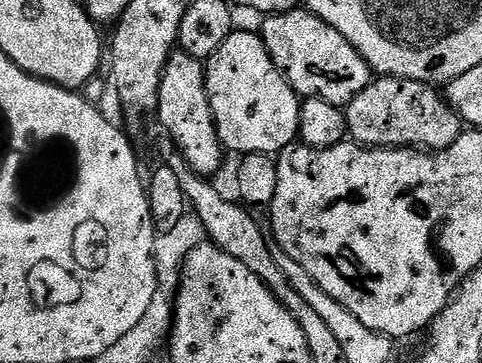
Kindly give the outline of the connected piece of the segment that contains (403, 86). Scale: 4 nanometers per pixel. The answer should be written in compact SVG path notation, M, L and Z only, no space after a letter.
M377 76L365 89L358 91L358 95L354 95L354 99L346 107L346 116L348 137L353 142L373 149L445 149L450 147L450 143L454 143L454 139L458 139L466 129L447 96L437 86L405 77Z

